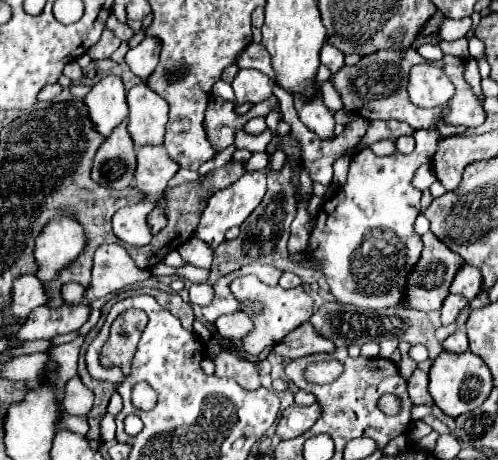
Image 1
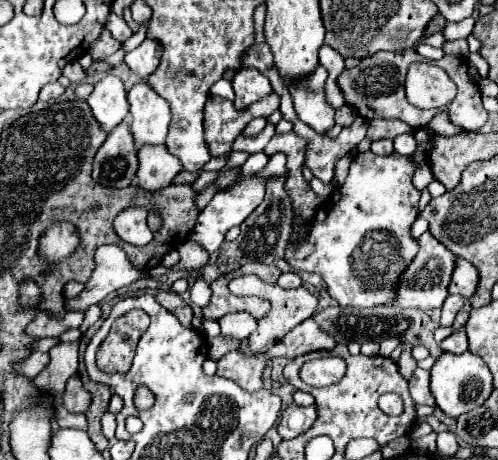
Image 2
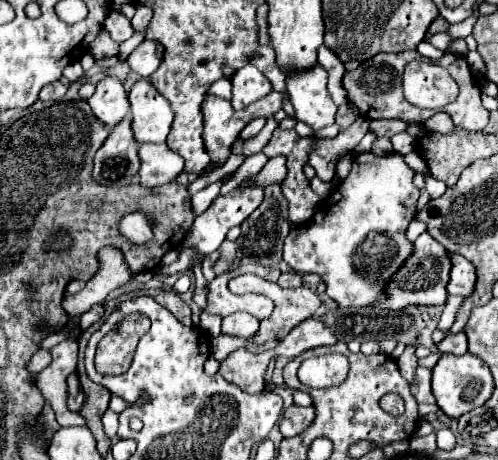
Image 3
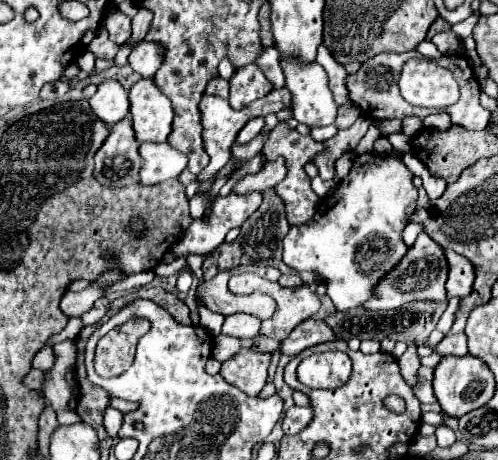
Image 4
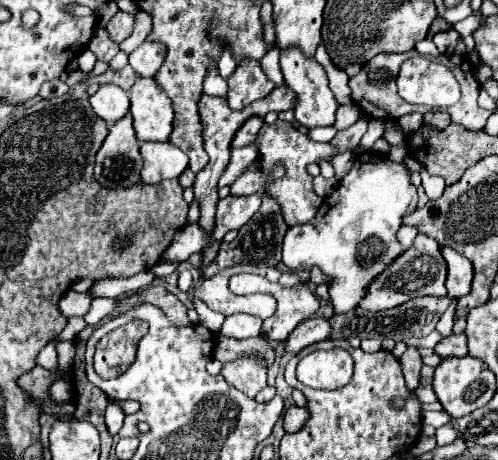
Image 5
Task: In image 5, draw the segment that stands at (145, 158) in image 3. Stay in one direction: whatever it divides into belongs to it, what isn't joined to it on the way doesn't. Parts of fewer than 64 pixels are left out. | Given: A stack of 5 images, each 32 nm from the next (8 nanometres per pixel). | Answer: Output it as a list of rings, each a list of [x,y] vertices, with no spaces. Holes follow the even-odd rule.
[[[144,142],[140,146],[140,154],[144,158],[144,184],[158,184],[166,178],[178,178],[188,166],[188,156],[170,142]]]

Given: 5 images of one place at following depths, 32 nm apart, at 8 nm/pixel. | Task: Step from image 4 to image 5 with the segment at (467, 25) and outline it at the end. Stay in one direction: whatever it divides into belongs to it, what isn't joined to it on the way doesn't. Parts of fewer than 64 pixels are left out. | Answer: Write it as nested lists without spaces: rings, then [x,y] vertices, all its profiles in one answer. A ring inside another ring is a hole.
[[[472,14],[472,16],[468,16],[466,20],[454,24],[452,28],[454,28],[462,38],[466,38],[466,36],[470,36],[470,34],[480,26],[480,22],[482,22],[482,16],[480,16],[480,14]]]

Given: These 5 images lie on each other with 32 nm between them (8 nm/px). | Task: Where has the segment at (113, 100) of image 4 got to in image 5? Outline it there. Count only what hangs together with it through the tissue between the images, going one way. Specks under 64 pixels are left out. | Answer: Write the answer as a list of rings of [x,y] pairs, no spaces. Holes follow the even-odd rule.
[[[102,84],[98,92],[90,98],[90,106],[110,126],[128,114],[130,110],[128,92],[116,84]]]

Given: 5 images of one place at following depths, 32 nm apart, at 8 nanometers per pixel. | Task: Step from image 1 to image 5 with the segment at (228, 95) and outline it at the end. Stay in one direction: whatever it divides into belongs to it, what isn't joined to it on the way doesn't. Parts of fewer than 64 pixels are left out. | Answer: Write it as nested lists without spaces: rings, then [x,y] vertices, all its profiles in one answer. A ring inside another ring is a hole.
[[[212,68],[212,76],[208,76],[208,80],[206,80],[206,84],[204,84],[204,94],[222,96],[222,98],[226,98],[226,94],[228,94],[228,84],[226,84],[226,80],[218,74],[216,68]]]

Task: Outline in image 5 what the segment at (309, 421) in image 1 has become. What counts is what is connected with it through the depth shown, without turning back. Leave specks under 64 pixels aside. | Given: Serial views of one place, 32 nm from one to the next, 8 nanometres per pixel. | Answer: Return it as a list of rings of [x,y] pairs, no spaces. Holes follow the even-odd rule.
[[[290,406],[284,414],[284,430],[286,432],[298,432],[302,428],[302,424],[306,424],[310,418],[310,412],[306,408],[298,408],[298,406]]]

